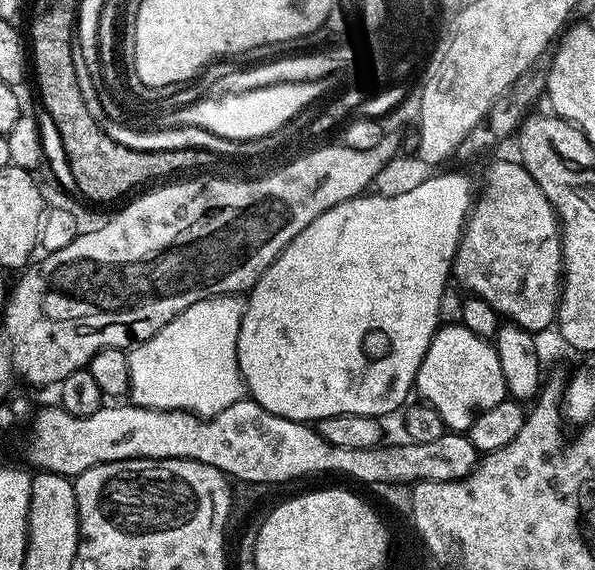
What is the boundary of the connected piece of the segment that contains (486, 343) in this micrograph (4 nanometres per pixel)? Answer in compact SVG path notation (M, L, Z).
M442 325L434 332L414 386L417 394L422 394L421 402L432 407L443 419L444 427L454 433L469 432L480 413L507 398L504 373L493 342L461 325Z

